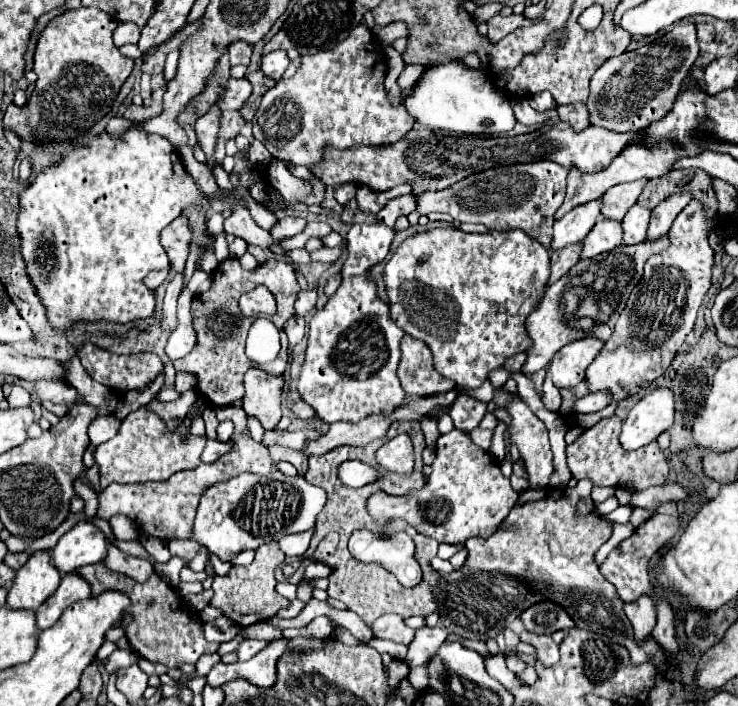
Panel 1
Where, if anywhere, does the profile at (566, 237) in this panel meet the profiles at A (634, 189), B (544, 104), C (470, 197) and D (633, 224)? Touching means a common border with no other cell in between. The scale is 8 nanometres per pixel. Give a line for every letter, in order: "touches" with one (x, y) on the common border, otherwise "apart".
A: touches (601, 207)
B: apart
C: touches (551, 235)
D: apart

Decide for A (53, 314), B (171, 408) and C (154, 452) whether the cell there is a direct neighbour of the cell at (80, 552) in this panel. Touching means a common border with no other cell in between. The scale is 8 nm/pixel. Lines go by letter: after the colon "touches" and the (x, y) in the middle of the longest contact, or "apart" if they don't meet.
A: apart
B: apart
C: apart

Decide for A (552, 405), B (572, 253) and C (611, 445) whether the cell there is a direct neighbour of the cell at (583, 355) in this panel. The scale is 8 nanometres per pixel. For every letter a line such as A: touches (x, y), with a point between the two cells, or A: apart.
A: touches (552, 379)
B: apart
C: apart

